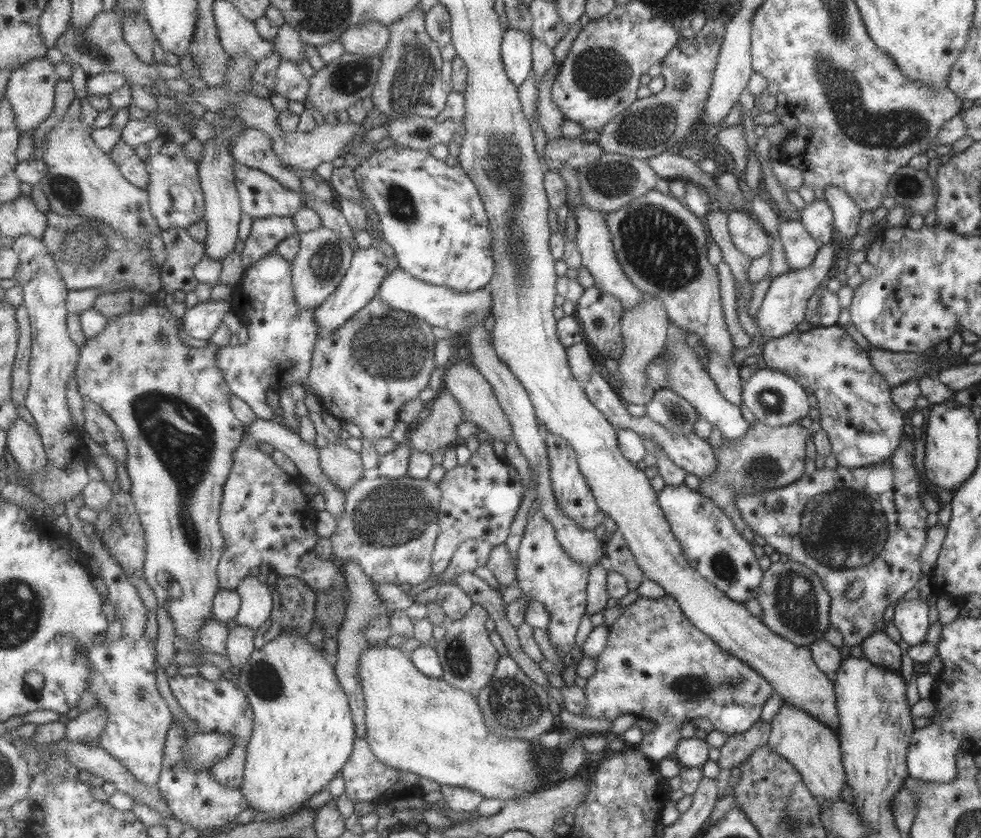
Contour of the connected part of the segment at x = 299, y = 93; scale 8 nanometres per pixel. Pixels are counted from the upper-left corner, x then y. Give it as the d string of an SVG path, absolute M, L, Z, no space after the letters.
M283 58L279 70L277 70L277 84L275 84L273 92L289 100L304 102L309 92L309 86L310 79L303 76L297 63Z

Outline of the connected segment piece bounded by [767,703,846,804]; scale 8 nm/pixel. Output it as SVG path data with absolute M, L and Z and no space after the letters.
M783 703L772 715L771 730L768 736L769 748L785 758L797 770L803 784L815 800L840 800L841 788L845 787L845 770L841 764L838 735L833 729L805 711Z

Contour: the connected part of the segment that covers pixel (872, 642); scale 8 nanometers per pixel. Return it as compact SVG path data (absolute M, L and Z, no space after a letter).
M884 630L871 632L863 642L862 656L865 656L871 664L883 666L887 670L900 670L901 651L896 642L885 634Z

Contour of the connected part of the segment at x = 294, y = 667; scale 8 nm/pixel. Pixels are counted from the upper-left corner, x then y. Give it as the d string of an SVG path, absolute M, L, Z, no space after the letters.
M285 632L277 636L269 644L256 648L249 663L239 672L238 678L240 686L249 697L249 702L253 707L255 716L255 728L253 737L251 737L251 742L249 743L245 778L241 786L243 797L247 800L249 808L257 811L261 819L277 820L277 818L287 818L294 813L300 812L303 809L304 802L307 802L311 796L315 796L317 792L321 792L327 784L330 784L337 775L341 774L345 763L352 756L356 747L357 733L356 721L353 718L349 696L347 696L347 692L345 692L339 676L337 676L334 657L326 654L322 645L307 642L305 636L301 636L299 632Z

